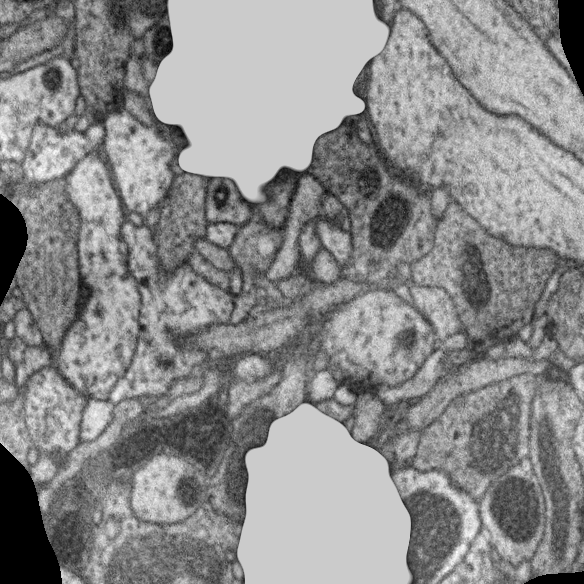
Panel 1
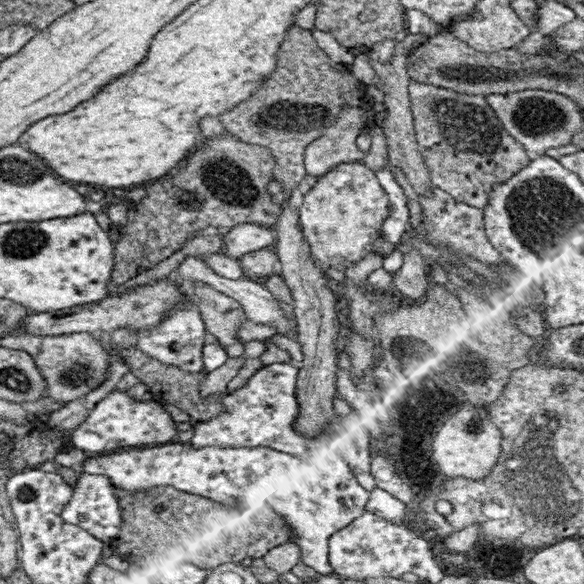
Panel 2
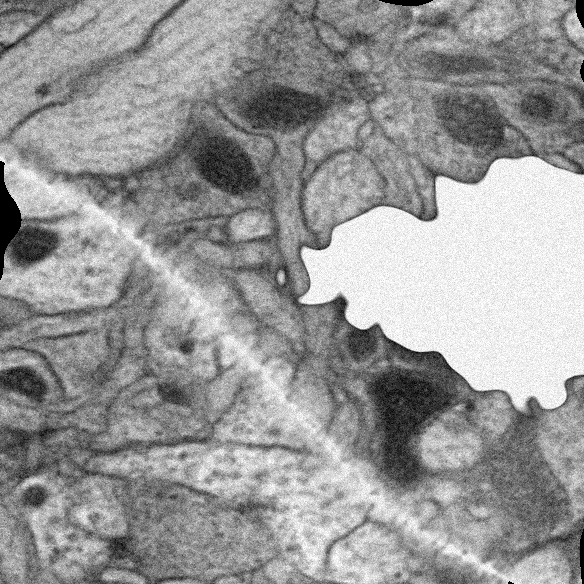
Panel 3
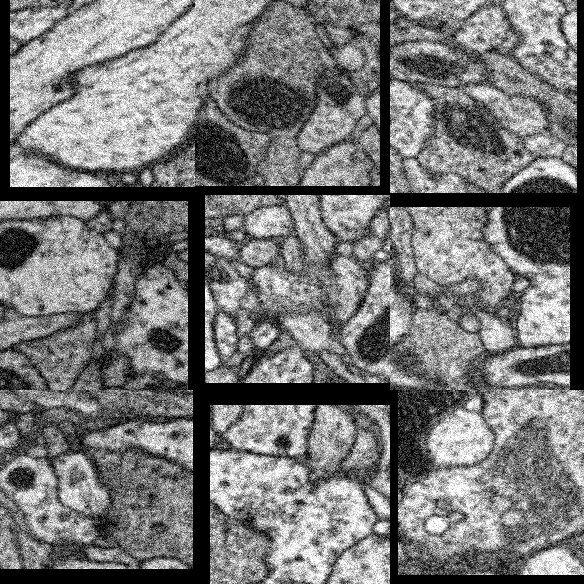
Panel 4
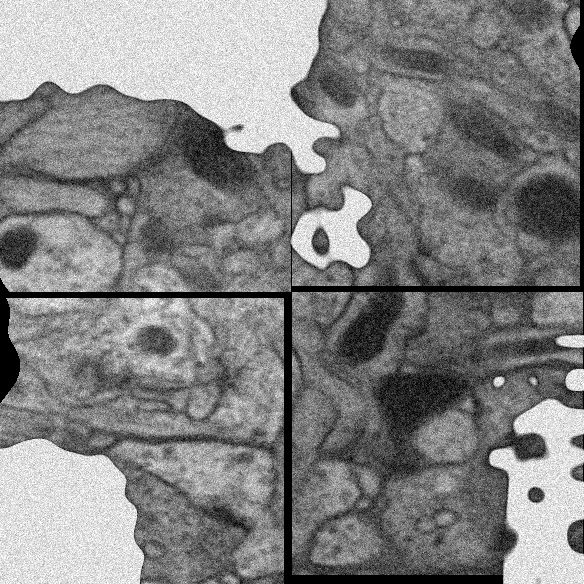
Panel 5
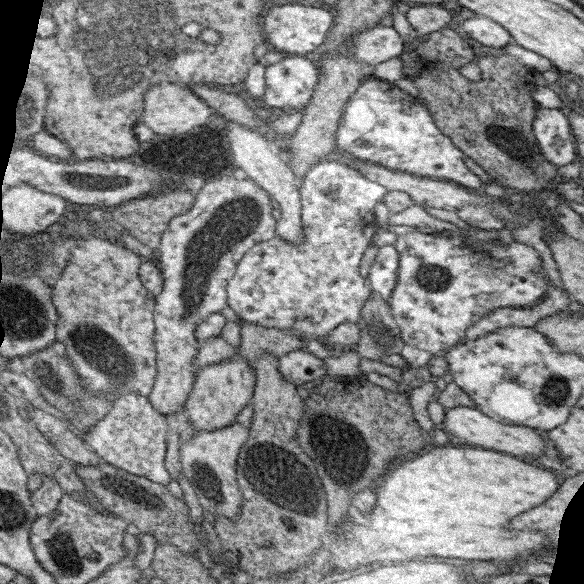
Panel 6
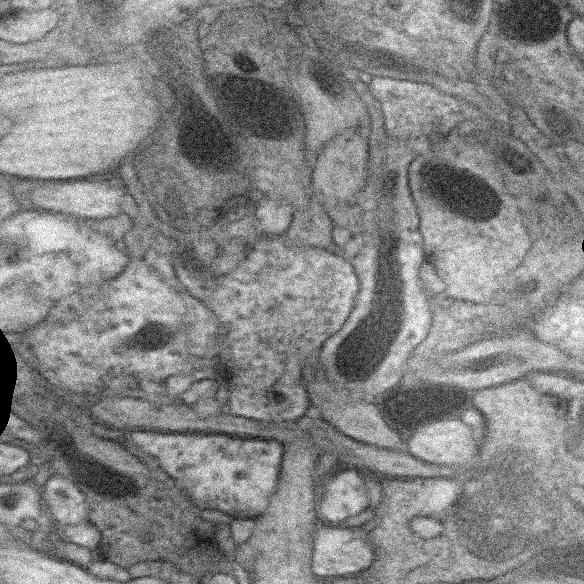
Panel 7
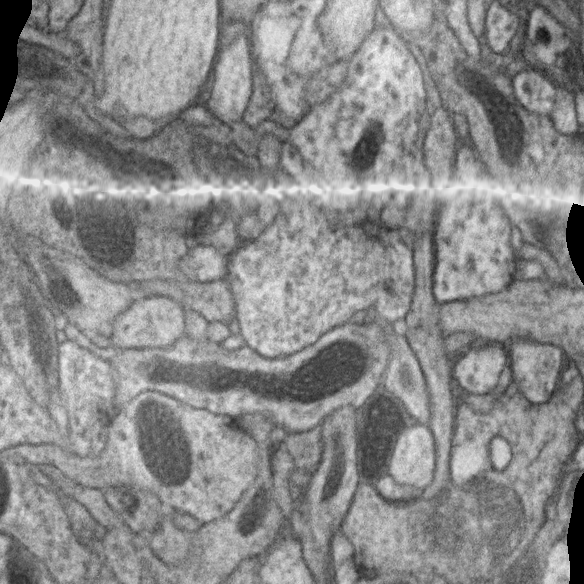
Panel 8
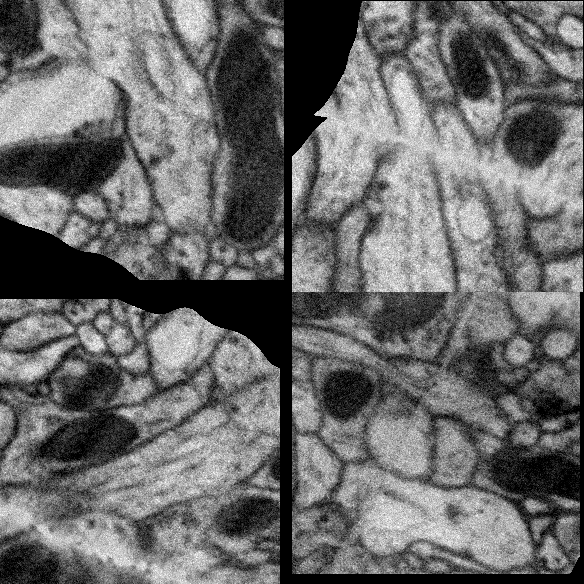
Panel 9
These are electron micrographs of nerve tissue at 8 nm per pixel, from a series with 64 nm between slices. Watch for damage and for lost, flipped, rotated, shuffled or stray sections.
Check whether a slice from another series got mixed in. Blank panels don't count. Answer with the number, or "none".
9

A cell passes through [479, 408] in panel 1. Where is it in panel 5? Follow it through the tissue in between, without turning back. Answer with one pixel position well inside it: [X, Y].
[471, 135]

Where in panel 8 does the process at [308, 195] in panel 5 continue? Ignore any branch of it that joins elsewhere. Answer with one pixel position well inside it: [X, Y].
[155, 321]

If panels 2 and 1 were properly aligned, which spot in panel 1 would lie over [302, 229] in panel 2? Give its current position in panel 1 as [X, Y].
[362, 296]

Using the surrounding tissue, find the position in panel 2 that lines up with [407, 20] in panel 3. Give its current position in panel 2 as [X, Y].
[406, 30]

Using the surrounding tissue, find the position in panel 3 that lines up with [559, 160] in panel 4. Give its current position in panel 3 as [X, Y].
[561, 157]

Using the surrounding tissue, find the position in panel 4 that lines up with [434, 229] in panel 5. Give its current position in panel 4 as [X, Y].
[424, 246]

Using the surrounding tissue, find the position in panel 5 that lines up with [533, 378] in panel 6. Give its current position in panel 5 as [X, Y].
[37, 260]

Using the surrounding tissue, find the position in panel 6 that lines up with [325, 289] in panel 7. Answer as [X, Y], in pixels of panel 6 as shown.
[259, 288]

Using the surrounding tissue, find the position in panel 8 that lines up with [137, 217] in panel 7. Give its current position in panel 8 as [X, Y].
[244, 130]

